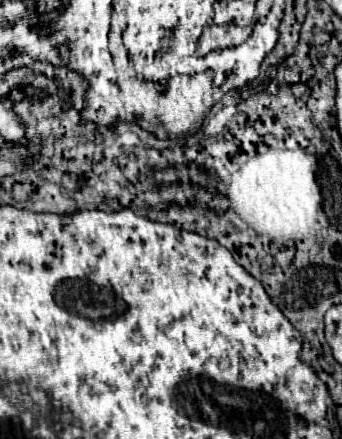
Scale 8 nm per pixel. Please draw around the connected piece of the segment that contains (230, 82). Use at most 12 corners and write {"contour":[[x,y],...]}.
{"contour":[[283,16],[260,19],[239,46],[209,52],[221,94],[259,76],[279,40]]}

